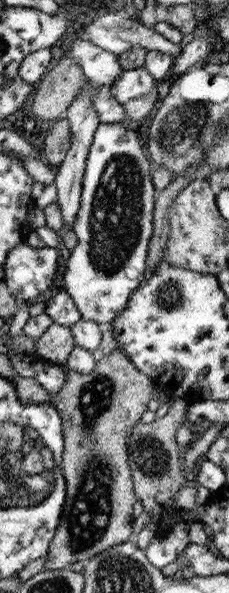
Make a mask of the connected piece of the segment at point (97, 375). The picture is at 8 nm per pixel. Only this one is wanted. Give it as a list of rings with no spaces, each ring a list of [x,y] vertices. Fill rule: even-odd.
[[[117,346],[99,359],[85,375],[70,370],[66,365],[60,366],[67,371],[65,382],[59,392],[51,397],[51,402],[61,418],[63,445],[60,469],[66,490],[60,522],[45,555],[47,560],[43,569],[47,570],[64,569],[75,561],[84,563],[96,553],[130,539],[135,496],[126,453],[127,436],[131,426],[140,421],[155,387],[150,377],[139,372]]]

